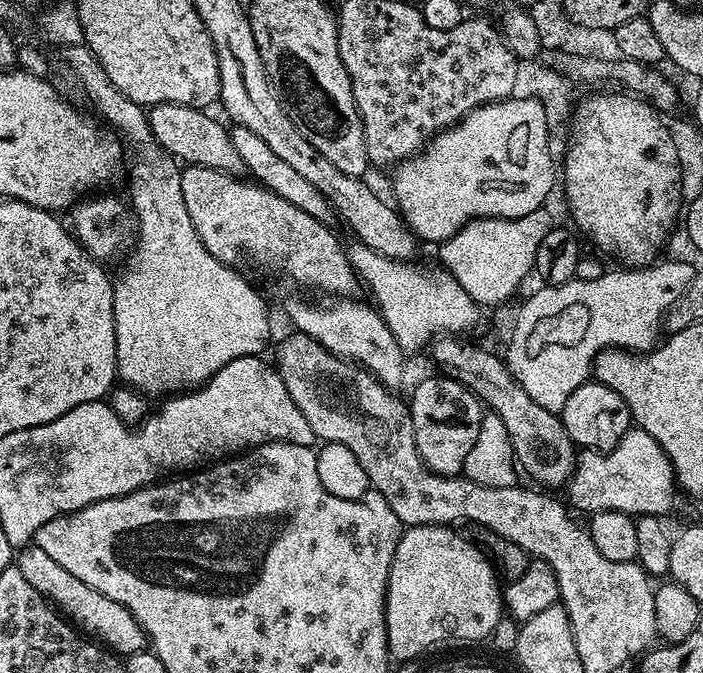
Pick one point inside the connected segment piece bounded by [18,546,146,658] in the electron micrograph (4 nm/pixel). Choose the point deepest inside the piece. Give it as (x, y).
(89, 610)

